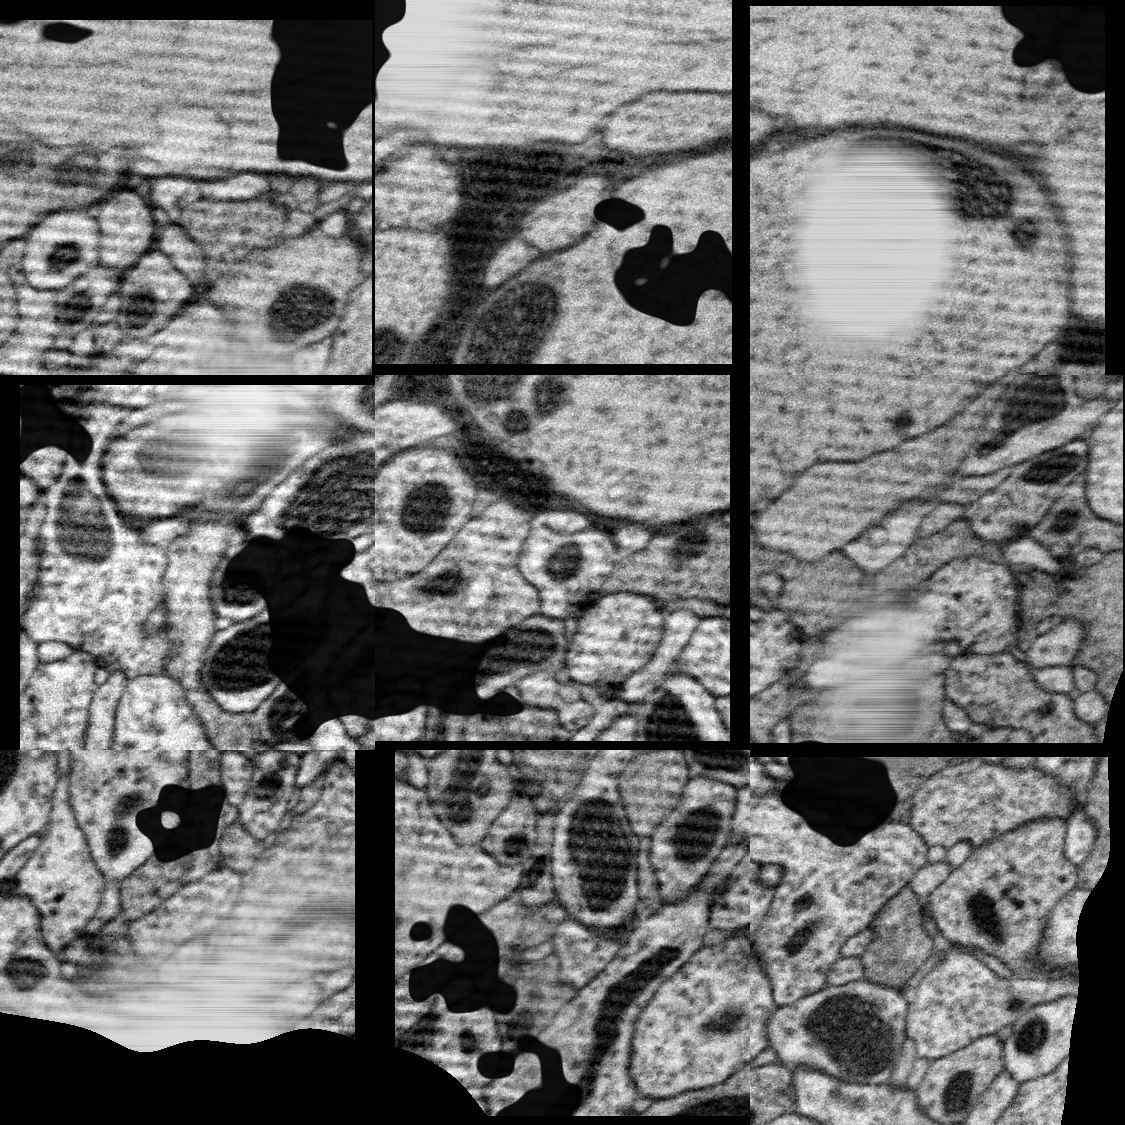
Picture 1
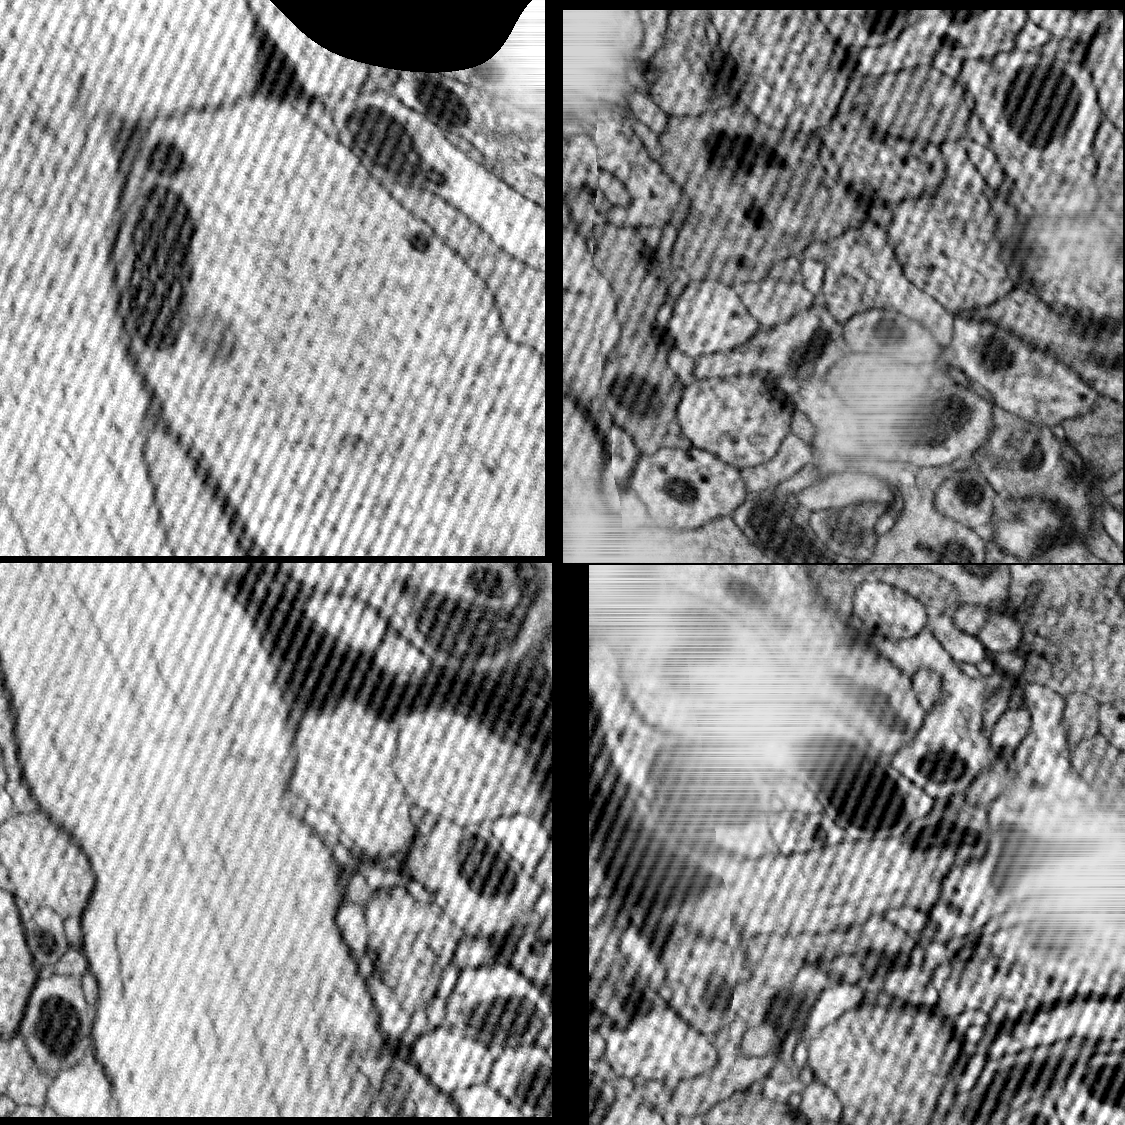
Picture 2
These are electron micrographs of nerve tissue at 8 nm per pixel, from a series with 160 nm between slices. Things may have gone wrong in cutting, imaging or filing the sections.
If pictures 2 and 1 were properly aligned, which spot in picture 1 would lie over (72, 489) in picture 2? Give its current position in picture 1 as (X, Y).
(758, 24)

